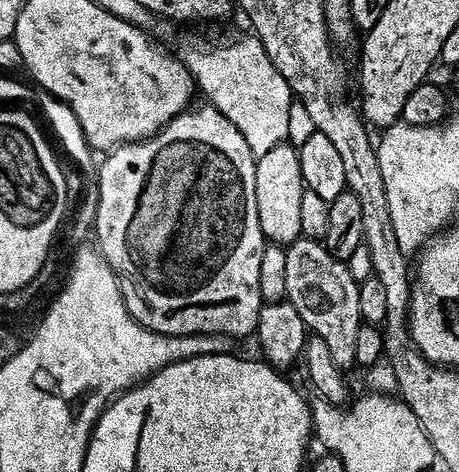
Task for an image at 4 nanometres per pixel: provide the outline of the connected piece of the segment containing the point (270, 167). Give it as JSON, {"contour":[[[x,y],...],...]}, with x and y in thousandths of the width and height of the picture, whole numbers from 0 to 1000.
{"contour":[[[610,305],[558,333],[560,466],[584,515],[623,525],[656,502],[656,415],[662,400],[651,320],[641,307]]]}

